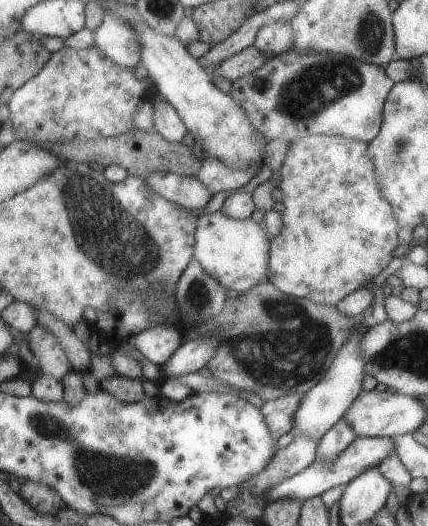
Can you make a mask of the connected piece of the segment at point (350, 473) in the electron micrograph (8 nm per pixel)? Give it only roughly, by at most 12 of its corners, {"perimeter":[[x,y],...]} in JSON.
{"perimeter":[[357,437],[331,464],[316,459],[273,485],[267,505],[356,479],[397,454],[393,437]]}

